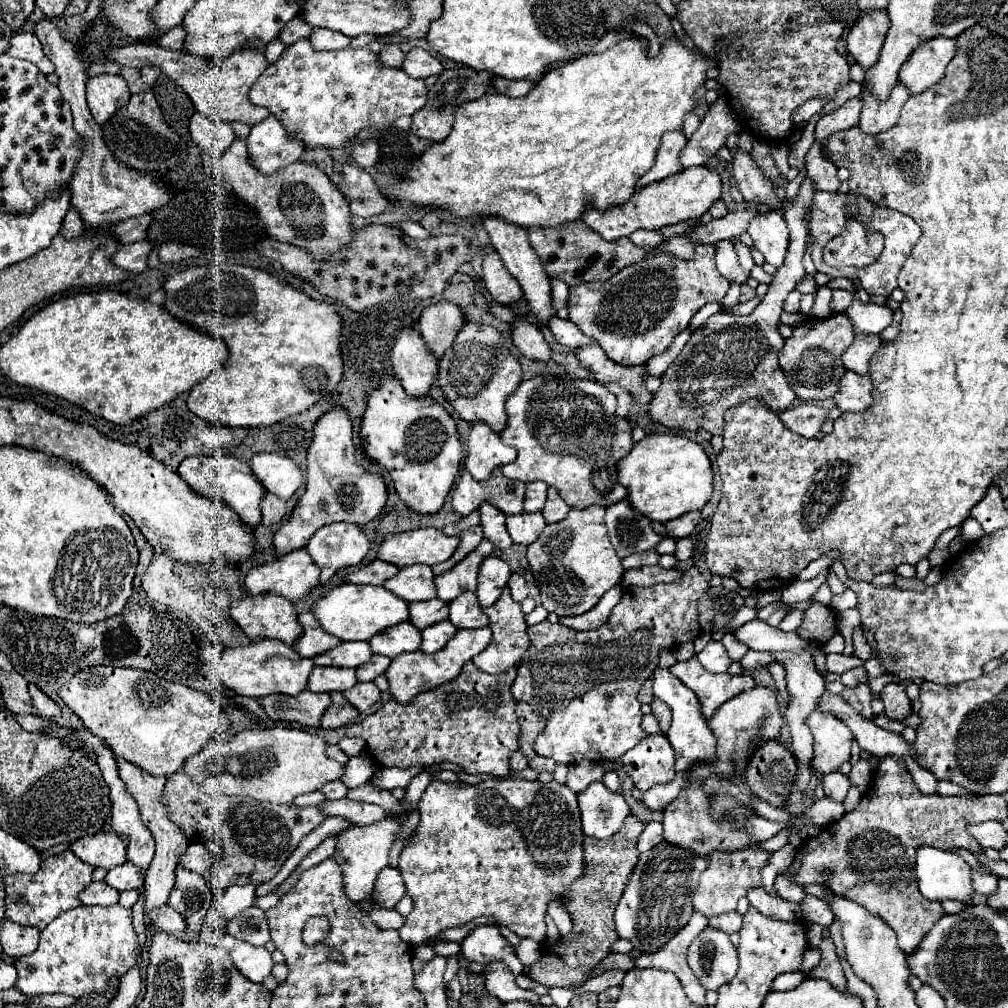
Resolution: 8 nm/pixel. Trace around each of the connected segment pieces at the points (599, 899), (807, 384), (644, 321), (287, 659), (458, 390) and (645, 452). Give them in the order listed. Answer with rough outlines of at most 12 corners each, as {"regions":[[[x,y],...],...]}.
{"regions":[[[645,823],[585,839],[565,903],[573,945],[547,945],[529,977],[573,989],[619,939],[613,913]],[[845,313],[793,327],[779,365],[801,401],[831,399],[855,335]],[[713,245],[655,249],[569,287],[569,321],[619,365],[663,353],[729,281]],[[269,639],[225,649],[221,683],[237,695],[291,697],[315,663]],[[465,323],[437,385],[467,423],[507,425],[521,365],[503,335]],[[647,435],[617,463],[629,503],[667,523],[713,495],[711,461]]]}

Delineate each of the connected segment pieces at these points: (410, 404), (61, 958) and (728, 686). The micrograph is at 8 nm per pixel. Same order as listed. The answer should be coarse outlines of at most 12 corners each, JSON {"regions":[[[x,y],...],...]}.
{"regions":[[[389,379],[359,437],[415,513],[439,513],[461,441],[431,397]],[[75,907],[41,931],[15,989],[117,995],[139,963],[131,909]],[[697,657],[671,673],[697,695],[709,719],[725,701],[755,687],[751,675],[715,675]]]}

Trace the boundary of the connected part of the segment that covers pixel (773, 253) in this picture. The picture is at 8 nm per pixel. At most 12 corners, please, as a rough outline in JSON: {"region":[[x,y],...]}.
{"region":[[783,211],[757,215],[747,233],[781,267],[789,247]]}

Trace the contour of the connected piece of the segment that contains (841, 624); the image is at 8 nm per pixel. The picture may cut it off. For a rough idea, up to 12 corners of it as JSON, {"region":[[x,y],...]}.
{"region":[[857,609],[839,613],[837,628],[844,637],[842,654],[854,653],[852,634],[861,627]]}

